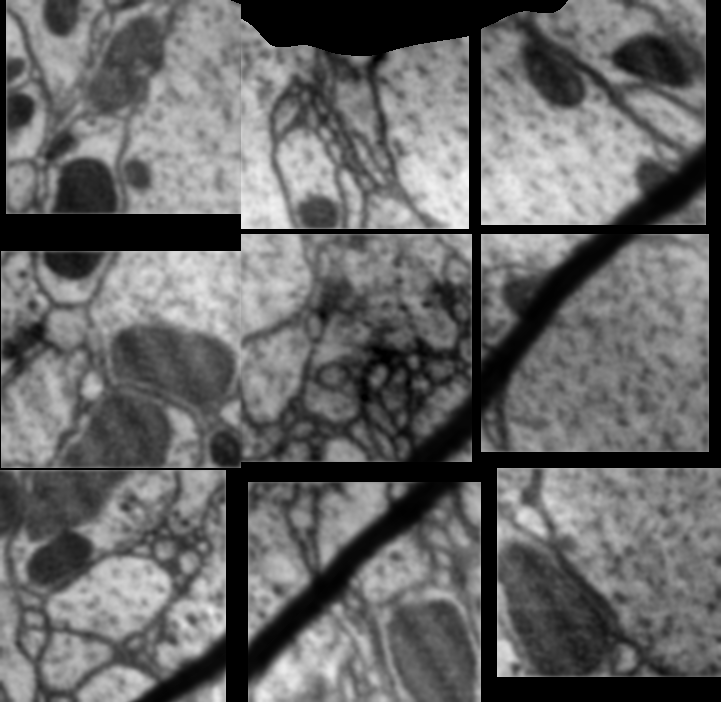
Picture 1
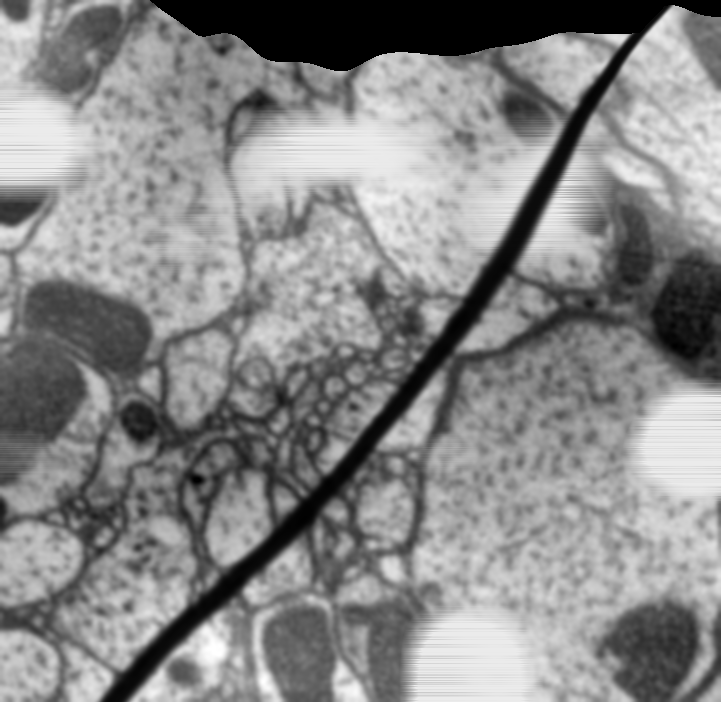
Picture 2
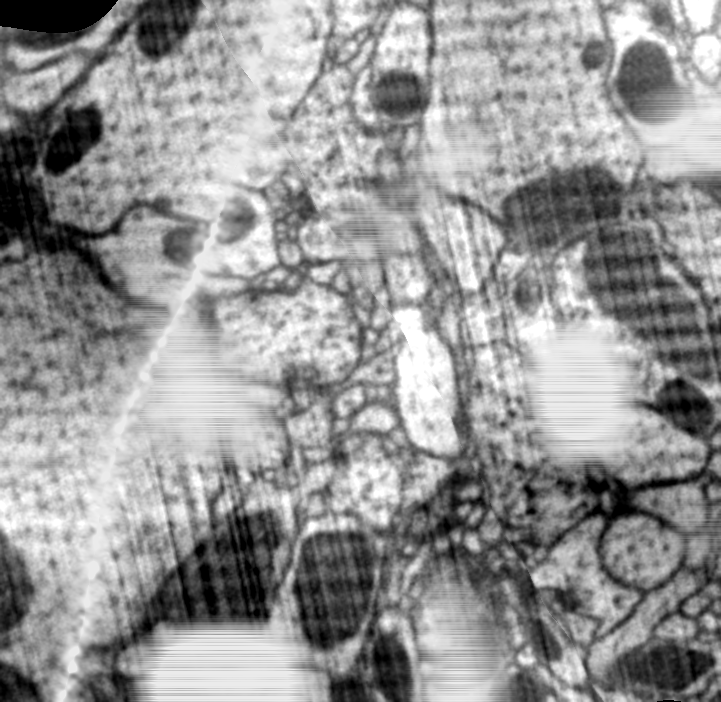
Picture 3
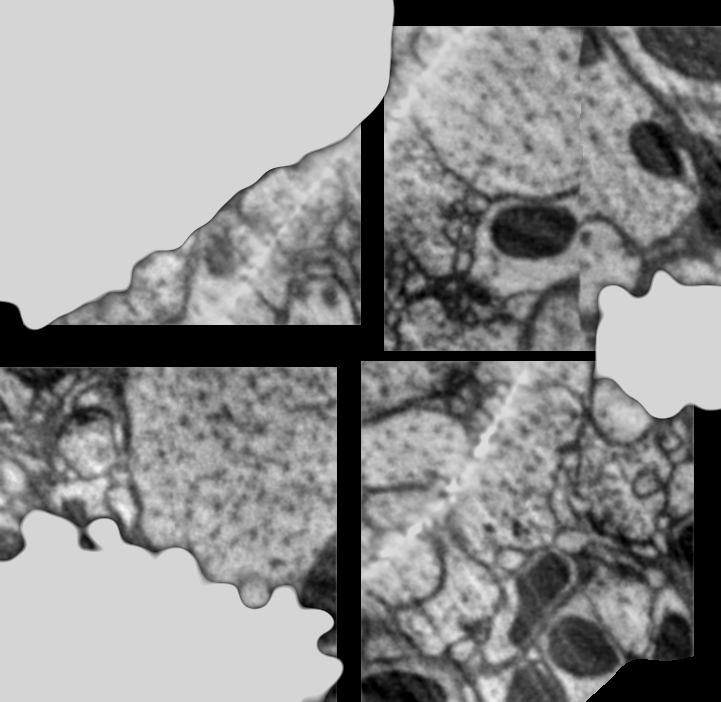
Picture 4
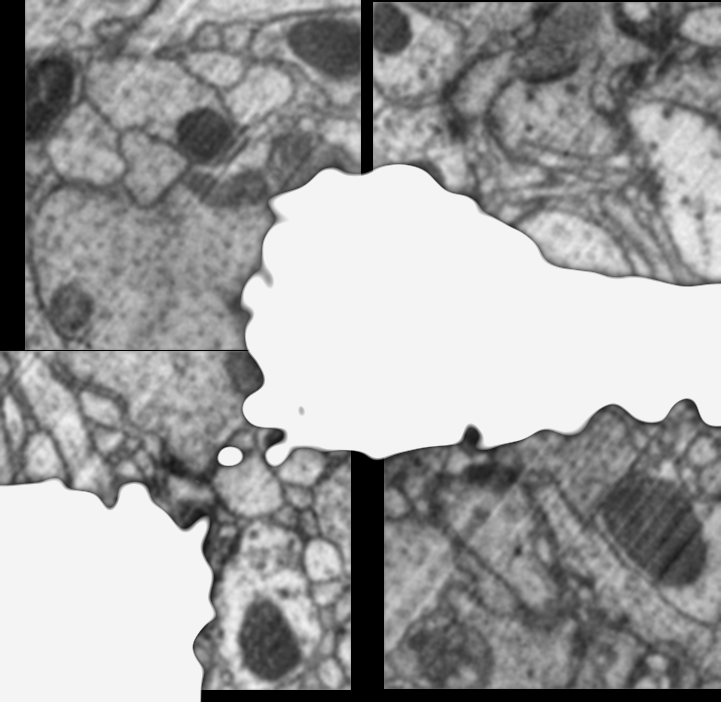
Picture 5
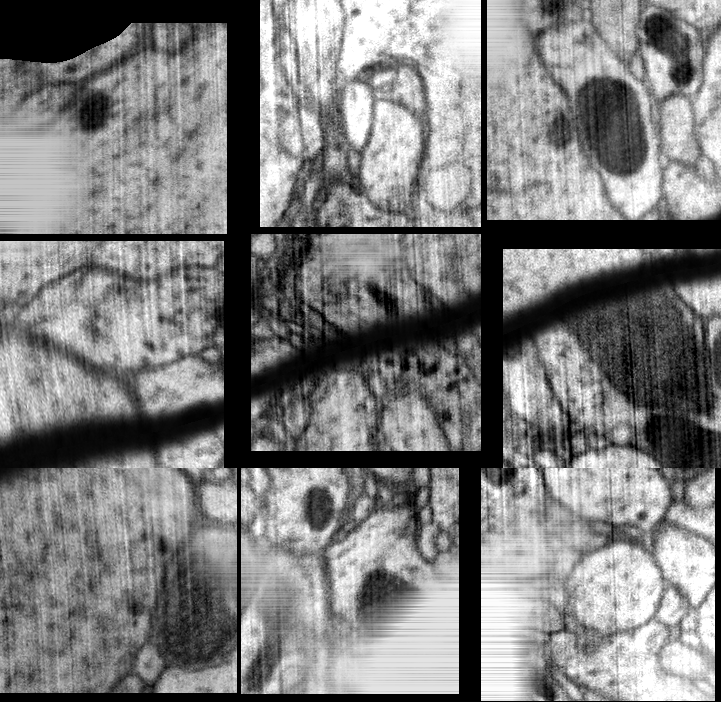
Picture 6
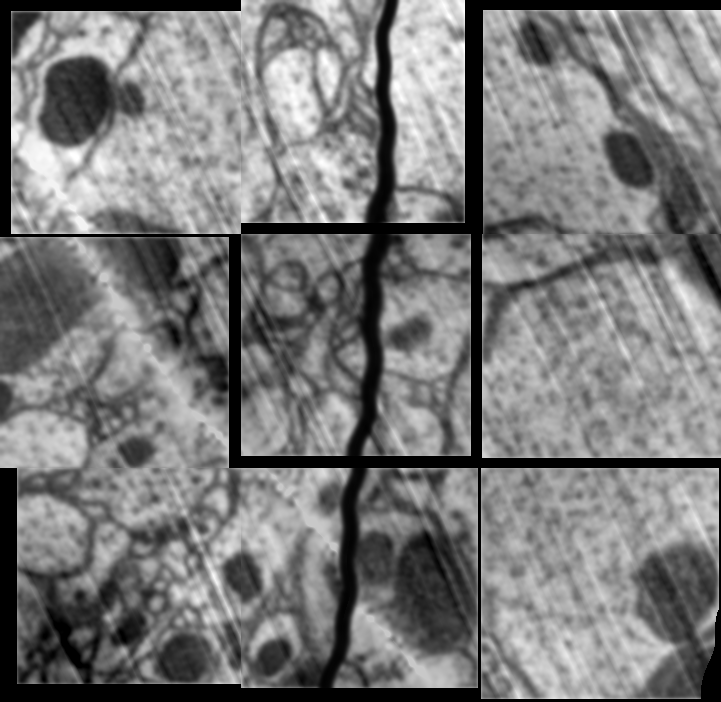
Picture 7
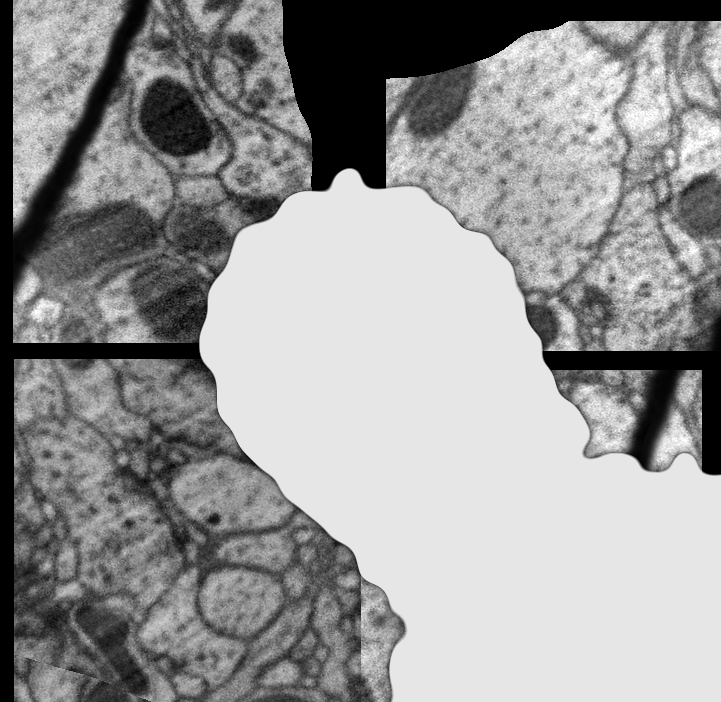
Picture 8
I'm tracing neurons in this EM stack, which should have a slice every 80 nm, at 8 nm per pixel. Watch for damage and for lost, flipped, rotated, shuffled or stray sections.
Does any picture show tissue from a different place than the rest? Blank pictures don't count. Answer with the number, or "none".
5

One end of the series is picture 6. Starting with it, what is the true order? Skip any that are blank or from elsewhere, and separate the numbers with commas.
6, 7, 2, 1, 3, 8, 4

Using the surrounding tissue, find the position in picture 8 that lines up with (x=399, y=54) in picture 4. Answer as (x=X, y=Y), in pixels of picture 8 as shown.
(x=644, y=149)

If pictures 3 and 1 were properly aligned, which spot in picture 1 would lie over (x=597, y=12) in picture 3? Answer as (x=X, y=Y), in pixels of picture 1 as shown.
(x=128, y=127)

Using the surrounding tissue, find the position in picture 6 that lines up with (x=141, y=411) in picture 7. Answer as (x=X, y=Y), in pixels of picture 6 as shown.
(x=518, y=439)

